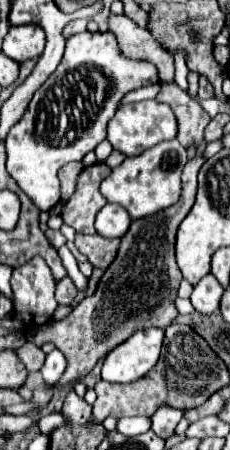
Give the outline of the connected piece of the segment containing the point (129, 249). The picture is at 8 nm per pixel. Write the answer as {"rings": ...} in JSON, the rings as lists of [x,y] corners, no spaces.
{"rings":[[[194,156],[188,160],[182,172],[182,196],[178,204],[142,218],[134,220],[124,234],[124,244],[120,244],[116,260],[110,264],[110,268],[104,272],[94,296],[84,298],[74,310],[58,320],[58,322],[46,322],[42,328],[30,328],[26,332],[26,338],[39,347],[51,342],[64,352],[68,360],[68,368],[58,382],[58,386],[72,384],[86,376],[98,358],[106,356],[112,348],[122,344],[126,336],[132,336],[134,330],[142,328],[166,328],[174,318],[178,316],[178,310],[174,306],[178,284],[182,282],[182,274],[176,266],[174,258],[174,240],[178,224],[184,220],[184,216],[190,212],[196,196],[196,176],[200,166],[204,164],[204,156]]]}

